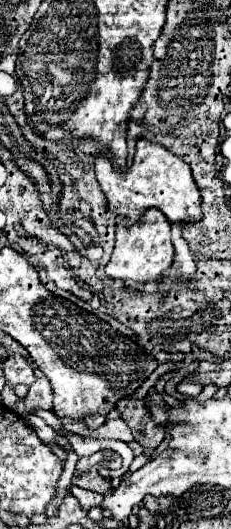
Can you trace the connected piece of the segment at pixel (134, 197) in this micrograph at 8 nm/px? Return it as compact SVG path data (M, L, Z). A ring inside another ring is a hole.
M139 140L135 160L125 172L115 170L111 166L111 160L99 154L95 158L95 174L109 200L111 210L115 210L119 216L127 216L131 222L137 222L147 208L159 208L171 222L181 224L197 222L201 218L201 196L191 176L189 164L185 164L179 156L161 144Z

